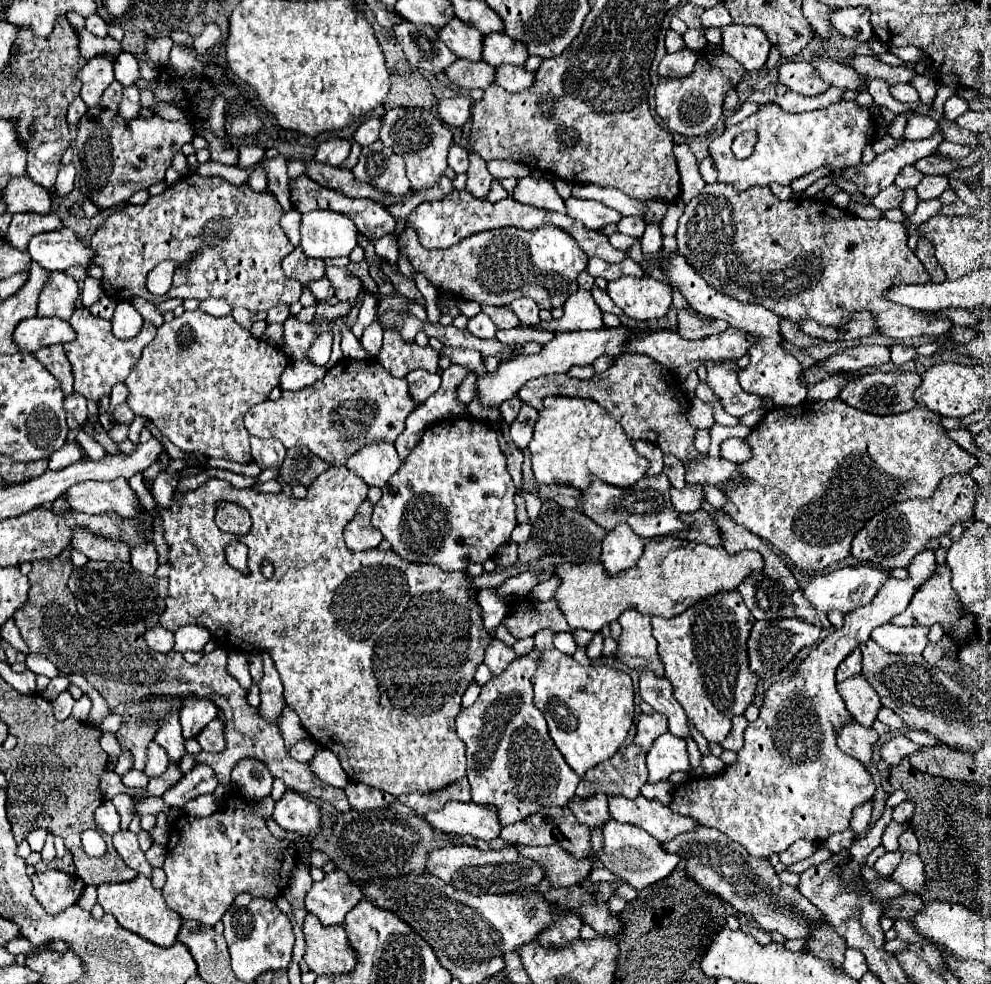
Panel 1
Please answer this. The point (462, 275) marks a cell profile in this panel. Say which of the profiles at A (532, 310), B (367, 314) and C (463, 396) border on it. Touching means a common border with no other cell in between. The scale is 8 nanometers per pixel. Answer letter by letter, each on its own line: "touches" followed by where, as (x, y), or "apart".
A: touches (527, 297)
B: apart
C: apart

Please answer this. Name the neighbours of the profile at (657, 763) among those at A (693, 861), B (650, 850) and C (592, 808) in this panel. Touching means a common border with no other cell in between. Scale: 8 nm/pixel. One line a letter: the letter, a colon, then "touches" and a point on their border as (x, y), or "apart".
A: apart
B: apart
C: apart

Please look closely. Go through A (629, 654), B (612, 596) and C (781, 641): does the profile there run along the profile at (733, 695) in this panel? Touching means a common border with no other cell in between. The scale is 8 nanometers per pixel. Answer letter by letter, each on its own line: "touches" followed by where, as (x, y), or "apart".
A: touches (656, 647)
B: touches (693, 604)
C: touches (747, 653)

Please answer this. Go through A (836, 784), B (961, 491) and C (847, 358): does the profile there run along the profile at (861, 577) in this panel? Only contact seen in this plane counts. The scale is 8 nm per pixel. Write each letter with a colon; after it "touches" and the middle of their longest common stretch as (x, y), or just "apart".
A: touches (872, 601)
B: touches (874, 566)
C: apart

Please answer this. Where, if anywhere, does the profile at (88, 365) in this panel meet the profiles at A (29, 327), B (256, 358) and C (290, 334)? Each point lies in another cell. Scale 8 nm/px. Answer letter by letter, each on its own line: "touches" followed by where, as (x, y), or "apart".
A: touches (73, 331)
B: touches (141, 353)
C: apart

